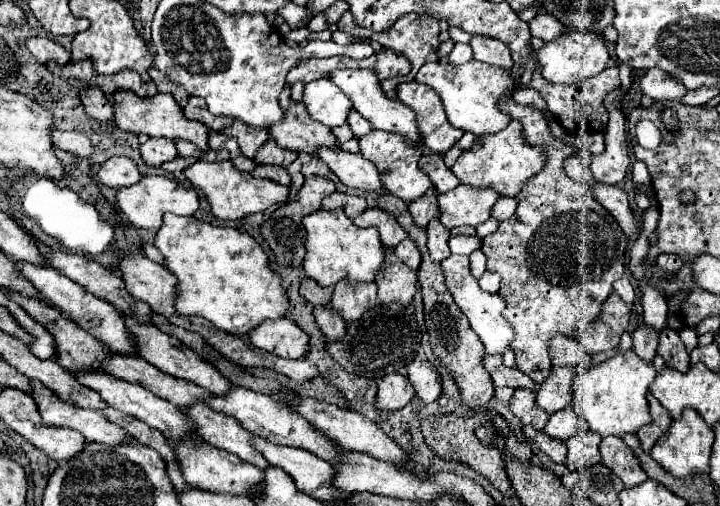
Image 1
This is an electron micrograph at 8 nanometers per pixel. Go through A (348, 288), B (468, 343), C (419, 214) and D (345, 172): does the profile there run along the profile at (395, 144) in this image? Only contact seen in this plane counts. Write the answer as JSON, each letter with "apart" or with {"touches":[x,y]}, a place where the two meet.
{"A":"apart","B":{"touches":[398,197]},"C":{"touches":[420,195]},"D":{"touches":[374,166]}}

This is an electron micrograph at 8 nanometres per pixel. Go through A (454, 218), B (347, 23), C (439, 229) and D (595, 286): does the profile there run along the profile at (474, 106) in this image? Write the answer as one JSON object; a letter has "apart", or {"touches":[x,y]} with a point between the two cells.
{"A":"apart","B":{"touches":[422,65]},"C":"apart","D":{"touches":[502,109]}}

